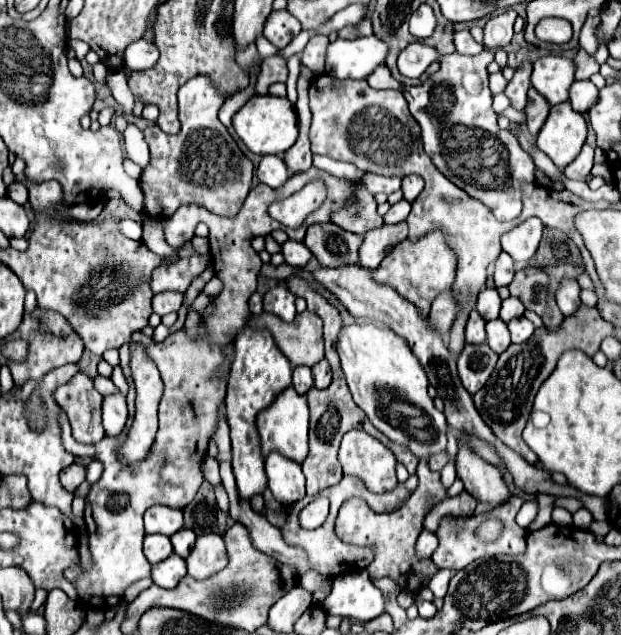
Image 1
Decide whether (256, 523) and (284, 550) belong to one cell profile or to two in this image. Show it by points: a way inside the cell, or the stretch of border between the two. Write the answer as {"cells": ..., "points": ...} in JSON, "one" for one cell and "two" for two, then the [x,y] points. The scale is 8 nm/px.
{"cells":"one","points":[[270,537]]}

